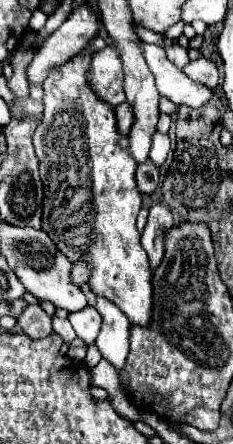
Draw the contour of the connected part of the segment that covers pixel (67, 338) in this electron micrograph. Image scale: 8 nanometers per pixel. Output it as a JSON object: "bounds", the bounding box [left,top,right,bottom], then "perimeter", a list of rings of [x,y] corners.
{"bounds":[52,316,76,344],"perimeter":[[[54,316],[52,318],[52,324],[54,324],[54,332],[60,334],[66,344],[70,344],[76,338],[76,332],[74,332],[74,328],[72,328],[72,324],[68,320],[62,320],[62,318]]]}

